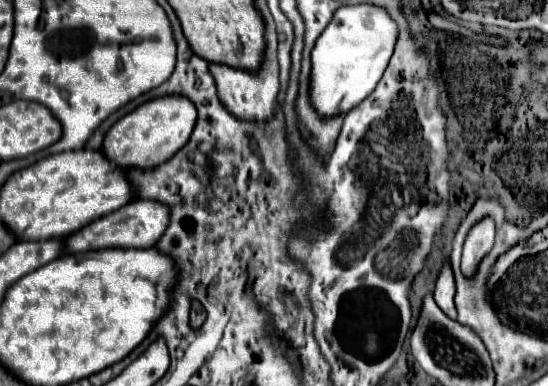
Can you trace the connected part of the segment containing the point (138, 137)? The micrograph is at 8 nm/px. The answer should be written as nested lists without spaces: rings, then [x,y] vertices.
[[[163,95],[139,105],[135,111],[119,119],[103,141],[103,153],[119,167],[153,167],[179,151],[191,137],[197,121],[197,109],[185,95]]]

